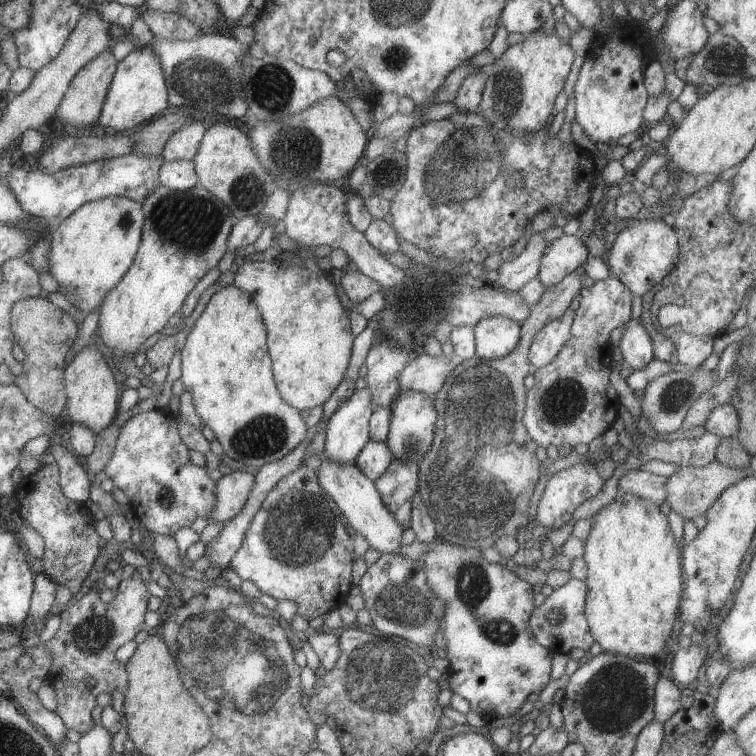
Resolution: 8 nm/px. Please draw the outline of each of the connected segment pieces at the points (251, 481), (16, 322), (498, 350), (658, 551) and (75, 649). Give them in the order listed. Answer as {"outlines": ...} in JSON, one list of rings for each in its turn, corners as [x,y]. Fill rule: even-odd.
{"outlines":[[[[230,472],[216,482],[216,506],[212,508],[209,522],[227,522],[246,506],[248,496],[256,484],[253,474]]],[[[29,297],[12,306],[11,328],[14,340],[26,354],[22,364],[22,376],[16,378],[24,397],[44,414],[58,418],[67,409],[65,388],[65,358],[74,346],[78,336],[78,326],[69,314],[54,306],[49,299]]],[[[490,316],[474,327],[476,353],[488,361],[508,356],[520,342],[521,324],[506,316]]],[[[619,491],[615,500],[594,515],[592,522],[590,536],[585,541],[583,560],[588,566],[585,614],[595,642],[610,654],[658,662],[659,653],[662,653],[671,632],[676,629],[684,582],[680,563],[681,546],[669,525],[669,519],[650,500]]],[[[128,578],[120,584],[112,602],[104,603],[100,592],[90,590],[76,604],[67,610],[59,609],[62,624],[54,638],[43,645],[52,654],[52,665],[47,680],[58,698],[57,716],[68,729],[86,734],[94,722],[92,711],[101,693],[120,690],[122,694],[128,687],[128,672],[124,663],[116,659],[116,652],[134,640],[142,630],[147,631],[145,615],[151,596],[146,588],[147,582]]]]}

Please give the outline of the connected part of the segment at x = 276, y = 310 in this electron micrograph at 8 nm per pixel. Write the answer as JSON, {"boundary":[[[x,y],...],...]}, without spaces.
{"boundary":[[[245,261],[235,274],[235,286],[248,292],[262,312],[274,379],[282,399],[298,411],[326,403],[346,376],[355,340],[348,312],[342,306],[332,281],[326,275],[315,274],[299,265]]]}

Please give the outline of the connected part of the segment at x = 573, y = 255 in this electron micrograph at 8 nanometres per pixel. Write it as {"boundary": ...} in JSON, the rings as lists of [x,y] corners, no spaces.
{"boundary":[[[578,234],[563,235],[546,246],[536,279],[546,287],[554,286],[585,264],[589,256],[588,248]]]}

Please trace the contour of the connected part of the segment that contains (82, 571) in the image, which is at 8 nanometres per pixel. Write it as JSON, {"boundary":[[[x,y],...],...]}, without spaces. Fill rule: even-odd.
{"boundary":[[[44,464],[34,474],[22,477],[13,500],[25,524],[38,532],[44,540],[42,573],[57,586],[66,586],[76,594],[86,581],[98,554],[108,542],[96,532],[97,520],[86,504],[69,500],[63,494],[59,477],[58,464]]]}

